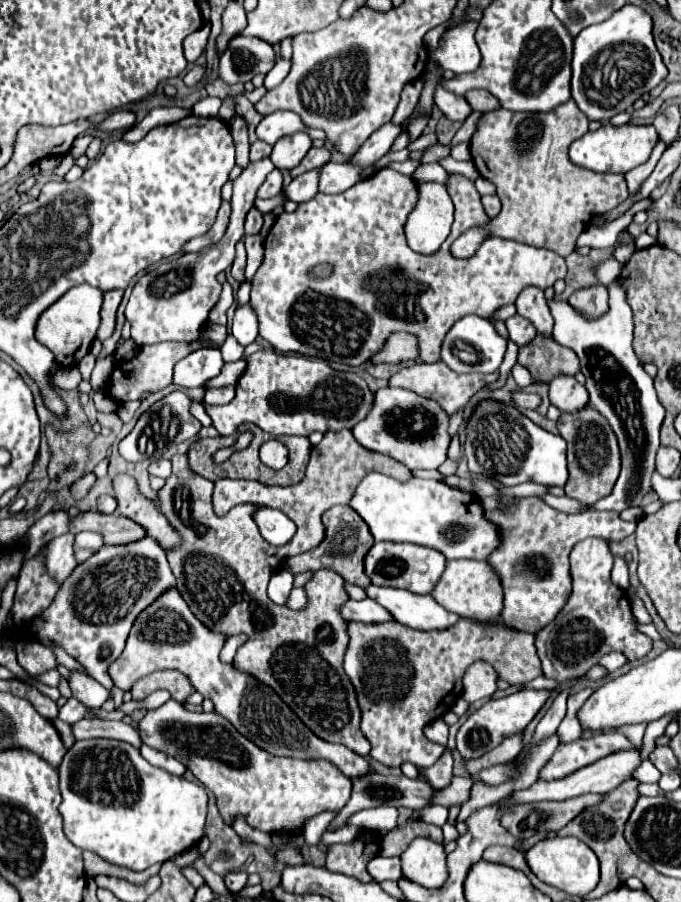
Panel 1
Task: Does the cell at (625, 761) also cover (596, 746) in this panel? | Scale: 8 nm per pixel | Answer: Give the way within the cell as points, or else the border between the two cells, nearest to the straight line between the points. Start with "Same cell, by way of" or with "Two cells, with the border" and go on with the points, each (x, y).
Two cells, with the border (569, 775), (583, 767), (591, 766), (593, 763), (607, 758), (609, 755), (618, 754), (619, 751), (639, 749)

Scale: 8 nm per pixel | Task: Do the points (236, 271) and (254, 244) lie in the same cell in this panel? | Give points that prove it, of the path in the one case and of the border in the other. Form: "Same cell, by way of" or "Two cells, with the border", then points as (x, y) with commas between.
Two cells, with the border (243, 239), (246, 249), (246, 268), (244, 274), (246, 280)

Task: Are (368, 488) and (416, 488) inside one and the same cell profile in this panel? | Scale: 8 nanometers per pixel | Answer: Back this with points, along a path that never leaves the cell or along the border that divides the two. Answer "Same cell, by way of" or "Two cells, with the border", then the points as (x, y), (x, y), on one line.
Same cell, by way of (392, 490)

